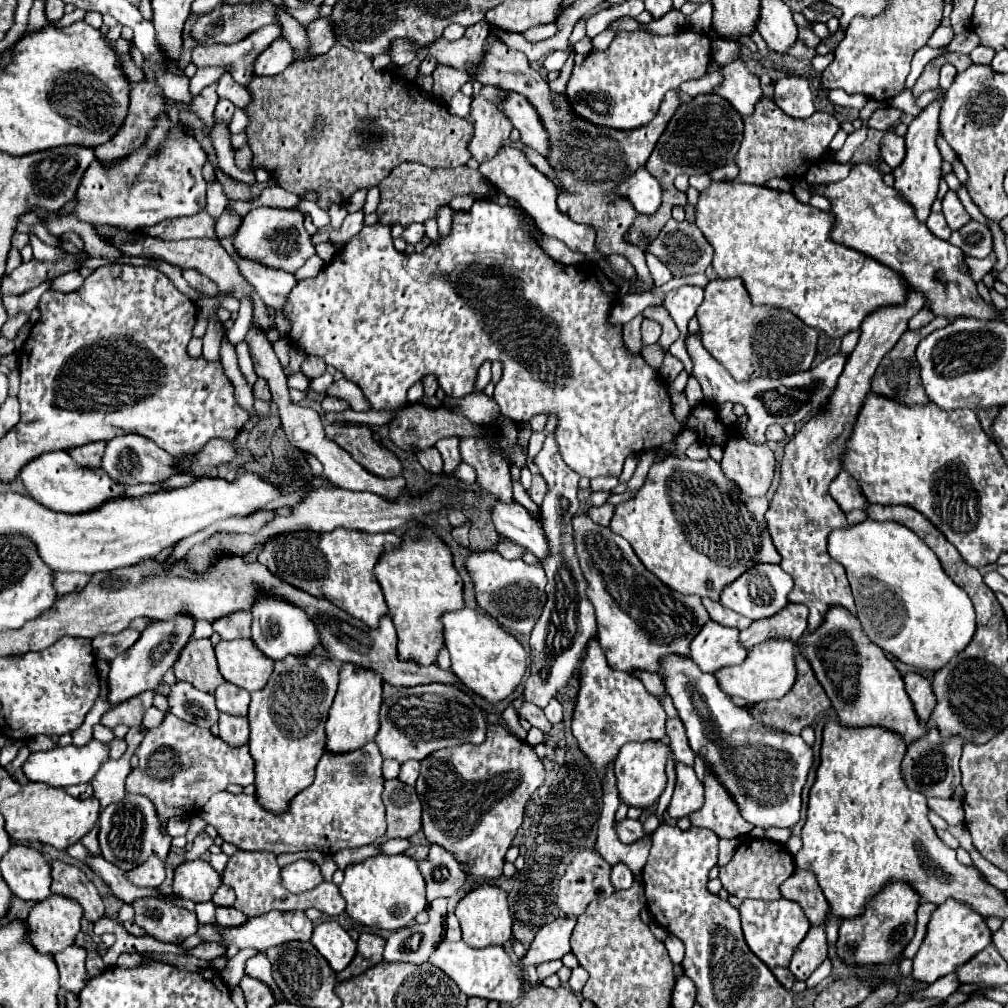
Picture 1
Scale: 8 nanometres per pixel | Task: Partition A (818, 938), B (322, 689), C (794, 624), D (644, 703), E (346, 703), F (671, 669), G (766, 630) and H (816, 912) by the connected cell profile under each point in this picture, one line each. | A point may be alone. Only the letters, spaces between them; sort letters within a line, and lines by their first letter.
A
B
C G
D
E
F
H

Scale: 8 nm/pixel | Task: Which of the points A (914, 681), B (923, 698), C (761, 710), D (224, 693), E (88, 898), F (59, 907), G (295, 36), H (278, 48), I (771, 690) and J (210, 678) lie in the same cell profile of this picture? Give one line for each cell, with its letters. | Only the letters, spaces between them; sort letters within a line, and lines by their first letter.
A B
C
D
E
F
G
H
I
J

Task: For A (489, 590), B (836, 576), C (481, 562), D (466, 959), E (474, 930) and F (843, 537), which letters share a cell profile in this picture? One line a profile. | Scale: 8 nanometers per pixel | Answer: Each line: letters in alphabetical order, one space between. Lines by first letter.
A C
B
D
E
F

